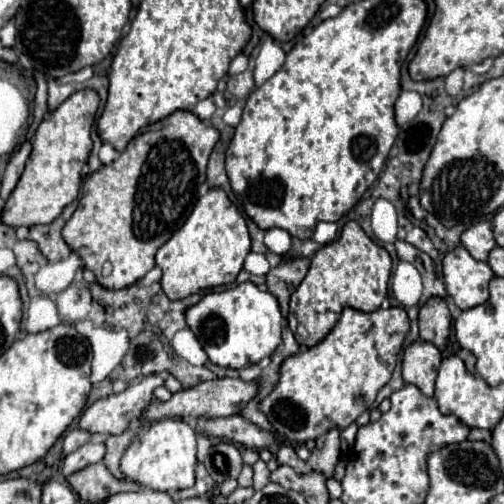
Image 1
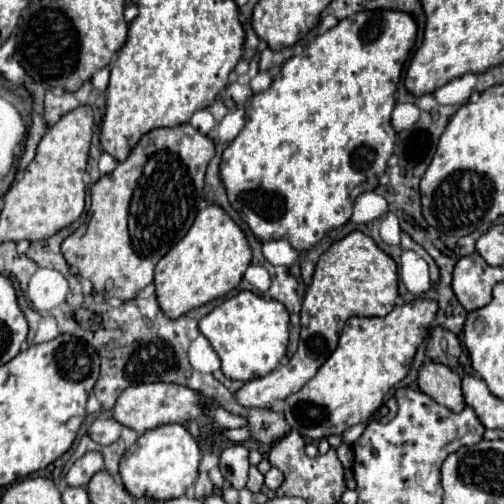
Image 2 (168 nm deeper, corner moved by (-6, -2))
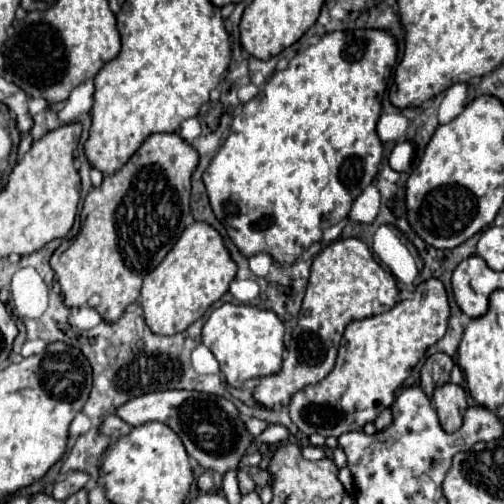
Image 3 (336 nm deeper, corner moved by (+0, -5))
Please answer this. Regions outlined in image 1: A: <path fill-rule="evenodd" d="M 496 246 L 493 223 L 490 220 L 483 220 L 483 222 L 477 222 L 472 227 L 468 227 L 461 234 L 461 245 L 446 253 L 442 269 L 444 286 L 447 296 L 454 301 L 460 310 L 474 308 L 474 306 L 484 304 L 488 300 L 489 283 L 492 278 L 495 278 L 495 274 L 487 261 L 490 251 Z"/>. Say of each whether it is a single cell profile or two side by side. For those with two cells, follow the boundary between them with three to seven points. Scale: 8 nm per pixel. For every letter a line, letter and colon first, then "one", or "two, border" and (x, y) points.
A: two, border (461, 244), (473, 257), (486, 261)

